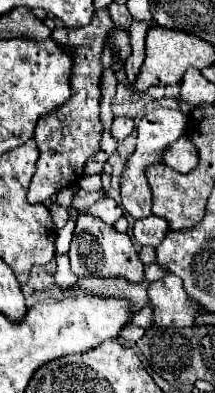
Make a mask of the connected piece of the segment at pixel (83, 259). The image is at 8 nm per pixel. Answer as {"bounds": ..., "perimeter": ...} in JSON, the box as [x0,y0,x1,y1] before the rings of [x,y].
{"bounds":[70,212,144,282],"perimeter":[[[82,212],[76,218],[76,228],[70,242],[70,266],[76,276],[124,276],[130,282],[140,282],[144,276],[144,264],[140,264],[138,252],[128,234],[120,234],[112,224],[102,222],[98,216]]]}

